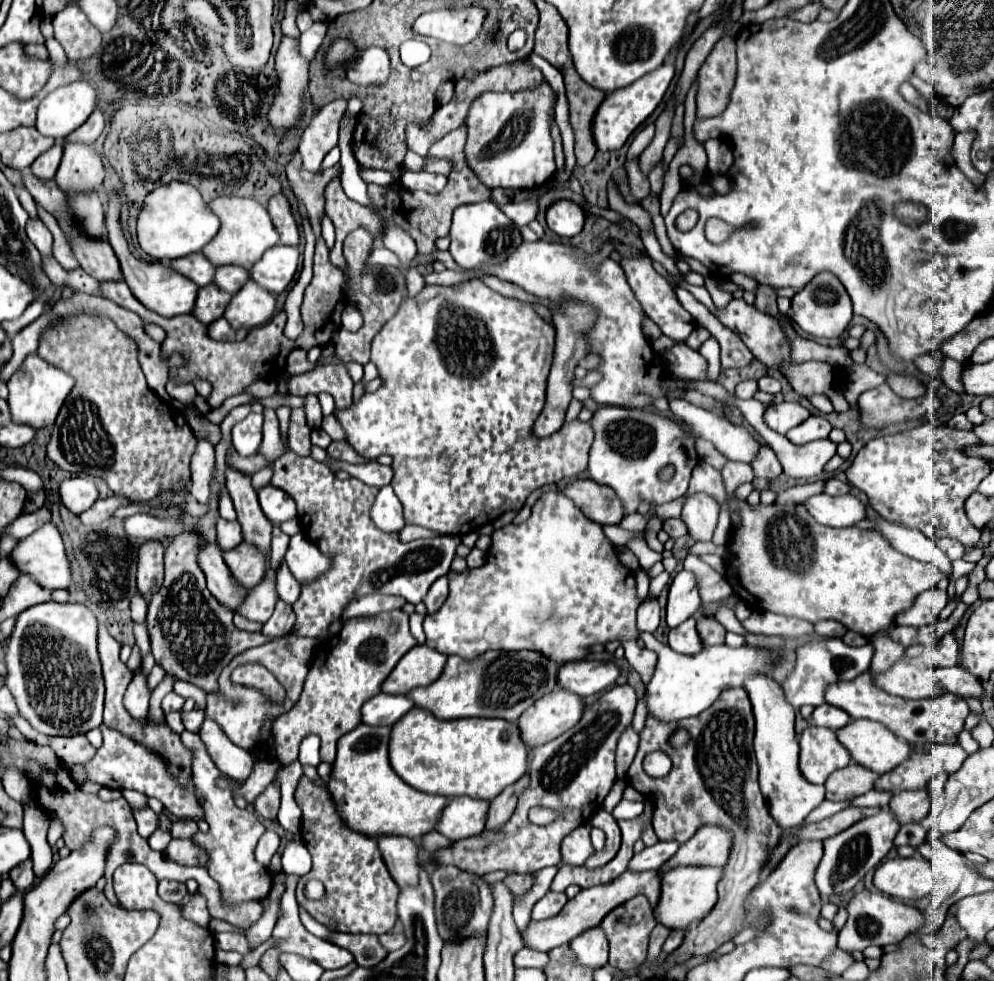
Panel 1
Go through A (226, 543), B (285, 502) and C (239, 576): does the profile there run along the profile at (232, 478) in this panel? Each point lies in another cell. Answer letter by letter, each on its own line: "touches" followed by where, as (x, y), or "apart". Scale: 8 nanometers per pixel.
A: touches (241, 529)
B: touches (262, 510)
C: touches (261, 554)

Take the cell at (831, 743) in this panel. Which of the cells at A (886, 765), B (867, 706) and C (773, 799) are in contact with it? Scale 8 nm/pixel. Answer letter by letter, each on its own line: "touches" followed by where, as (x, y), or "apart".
A: touches (843, 746)
B: apart
C: touches (799, 766)

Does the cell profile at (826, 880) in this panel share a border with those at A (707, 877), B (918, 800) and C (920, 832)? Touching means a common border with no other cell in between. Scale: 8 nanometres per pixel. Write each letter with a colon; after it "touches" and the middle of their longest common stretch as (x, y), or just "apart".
A: apart
B: touches (894, 816)
C: touches (895, 835)

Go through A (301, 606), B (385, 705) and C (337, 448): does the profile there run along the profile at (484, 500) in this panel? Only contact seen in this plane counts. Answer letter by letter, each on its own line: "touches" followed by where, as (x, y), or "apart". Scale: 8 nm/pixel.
A: touches (450, 534)
B: apart
C: touches (355, 451)

